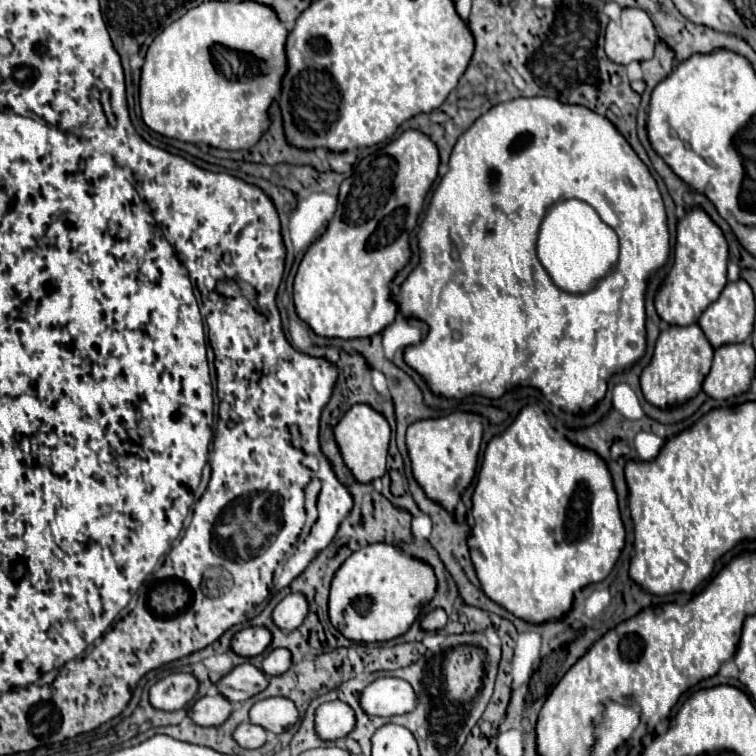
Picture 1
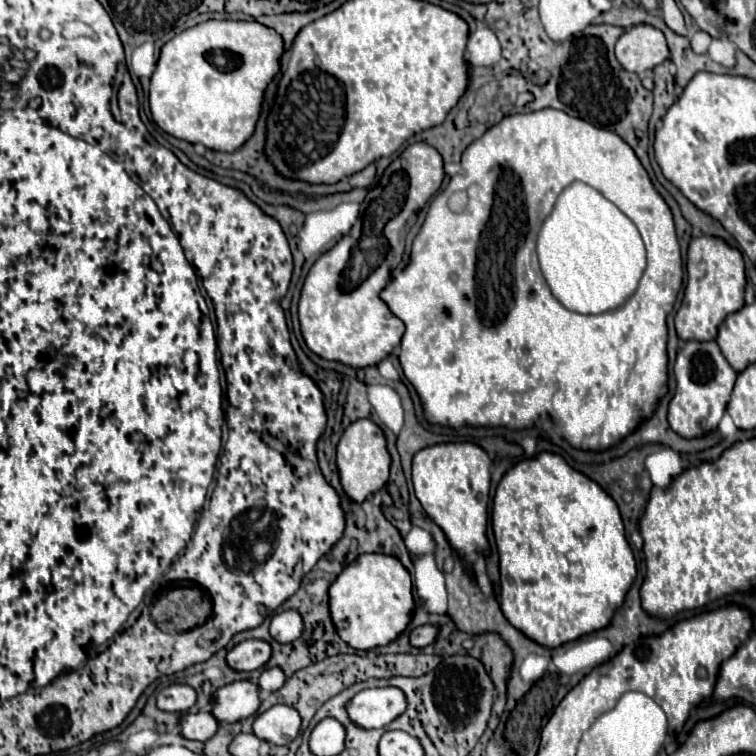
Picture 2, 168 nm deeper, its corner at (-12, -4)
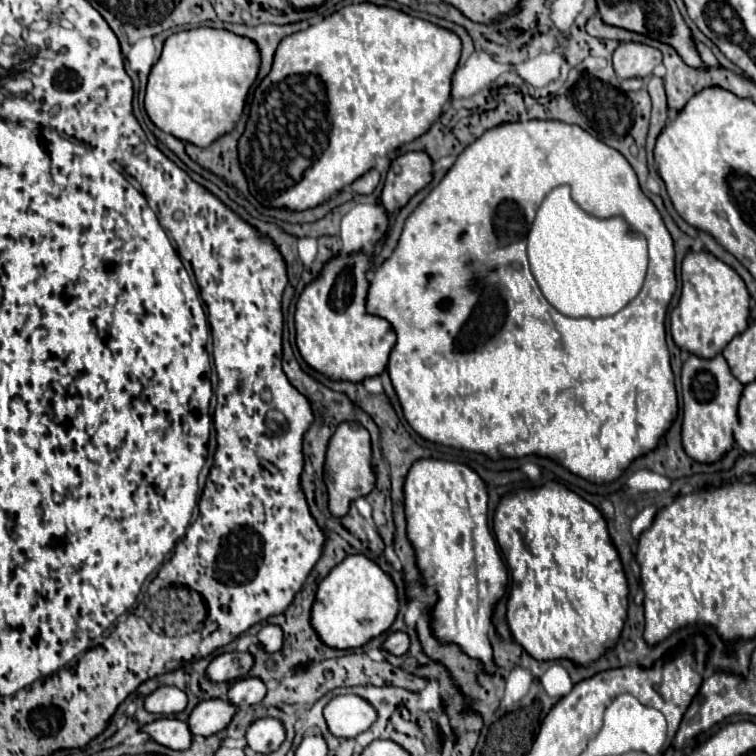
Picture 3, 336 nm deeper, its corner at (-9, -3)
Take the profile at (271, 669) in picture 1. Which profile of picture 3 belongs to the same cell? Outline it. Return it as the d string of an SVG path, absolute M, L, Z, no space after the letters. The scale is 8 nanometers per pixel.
M245 677L235 681L235 685L229 689L229 701L237 707L243 705L255 705L259 703L267 693L267 685L257 677Z

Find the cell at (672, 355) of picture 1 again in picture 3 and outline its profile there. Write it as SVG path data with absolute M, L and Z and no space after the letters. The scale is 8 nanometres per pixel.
M689 355L681 369L681 387L683 387L681 441L687 455L703 463L721 459L723 453L727 453L733 443L733 429L737 427L737 403L743 385L731 375L723 355L715 355L711 359Z

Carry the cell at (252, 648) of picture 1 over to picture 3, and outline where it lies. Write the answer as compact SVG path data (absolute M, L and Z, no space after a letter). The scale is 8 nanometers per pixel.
M249 651L245 653L221 653L217 655L211 665L207 667L207 677L215 683L225 683L225 681L235 681L245 677L253 667L253 655Z

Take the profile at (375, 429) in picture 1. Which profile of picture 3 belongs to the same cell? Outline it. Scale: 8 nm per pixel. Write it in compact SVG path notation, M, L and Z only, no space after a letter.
M341 423L333 433L325 459L325 485L329 491L329 509L337 517L345 515L357 497L369 495L373 491L375 471L371 465L371 439L369 431L363 425Z

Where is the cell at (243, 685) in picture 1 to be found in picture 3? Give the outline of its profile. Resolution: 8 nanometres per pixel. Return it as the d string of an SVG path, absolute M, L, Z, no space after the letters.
M227 699L201 701L189 717L189 729L193 735L213 735L225 729L235 713L237 707L233 707L233 703L229 703Z

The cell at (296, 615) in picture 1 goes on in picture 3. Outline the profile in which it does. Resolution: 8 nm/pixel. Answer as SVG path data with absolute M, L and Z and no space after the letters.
M265 625L265 627L259 631L257 639L259 639L259 643L263 645L265 651L275 653L275 651L281 649L281 643L283 643L283 631L281 631L281 627L277 627L277 625Z

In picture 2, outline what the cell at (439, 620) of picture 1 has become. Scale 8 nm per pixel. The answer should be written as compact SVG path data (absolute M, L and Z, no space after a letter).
M418 626L410 632L410 644L416 648L424 648L428 644L432 644L436 638L436 626Z

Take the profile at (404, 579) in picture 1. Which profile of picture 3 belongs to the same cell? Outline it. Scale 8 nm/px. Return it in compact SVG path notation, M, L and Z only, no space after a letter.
M357 553L345 557L319 583L311 609L311 625L321 641L335 649L357 649L383 635L399 613L397 587L393 579L369 557Z

